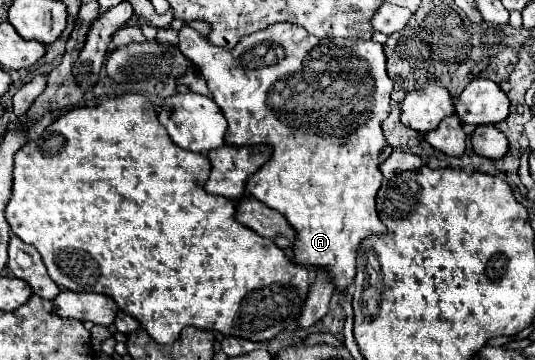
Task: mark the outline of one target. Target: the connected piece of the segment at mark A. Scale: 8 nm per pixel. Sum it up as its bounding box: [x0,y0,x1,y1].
[178,22,392,292]

